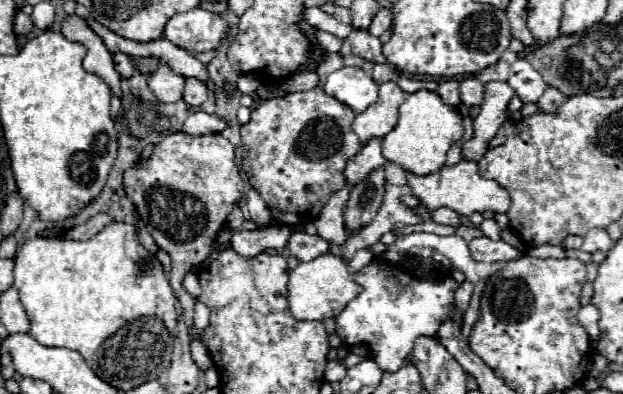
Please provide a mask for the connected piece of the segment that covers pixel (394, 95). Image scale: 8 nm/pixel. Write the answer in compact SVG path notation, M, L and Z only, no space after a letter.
M385 82L379 86L377 102L353 120L353 130L361 144L367 144L371 138L383 138L397 126L397 114L403 100L405 92L395 82Z

